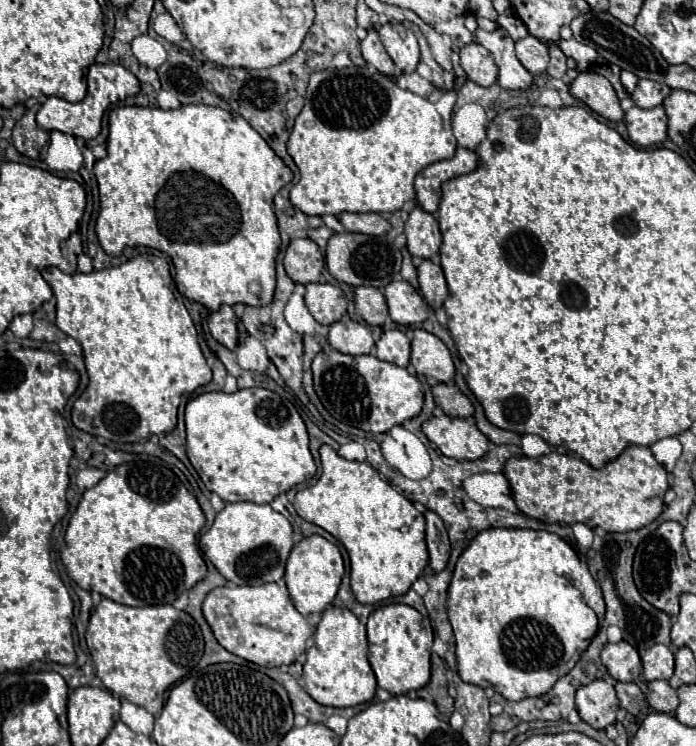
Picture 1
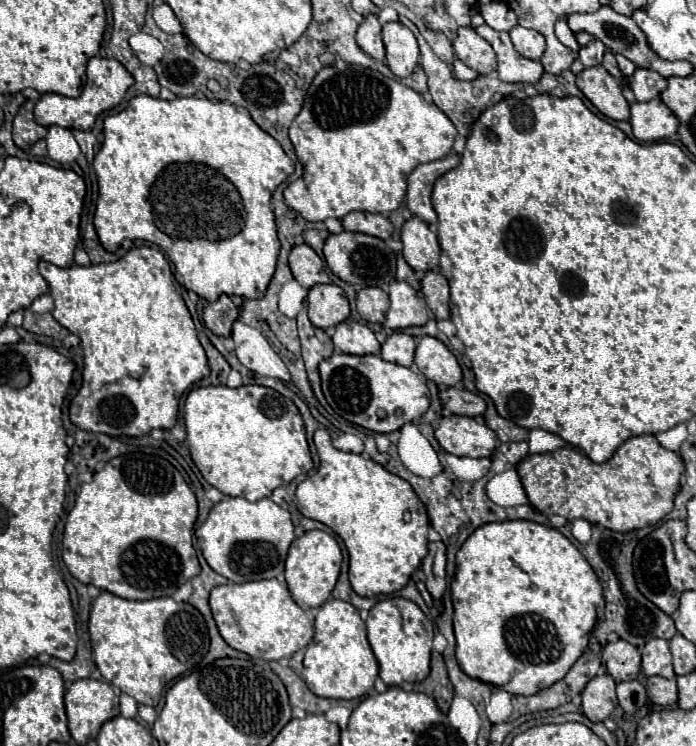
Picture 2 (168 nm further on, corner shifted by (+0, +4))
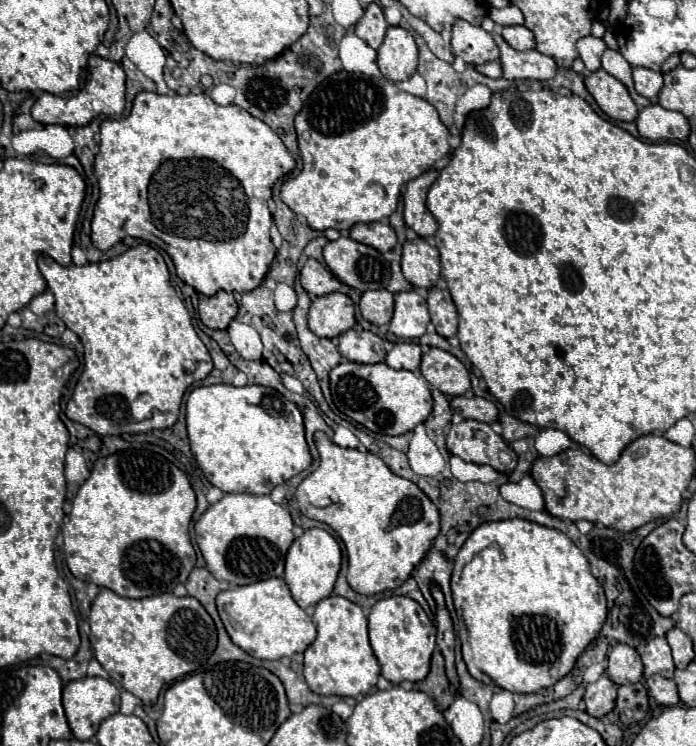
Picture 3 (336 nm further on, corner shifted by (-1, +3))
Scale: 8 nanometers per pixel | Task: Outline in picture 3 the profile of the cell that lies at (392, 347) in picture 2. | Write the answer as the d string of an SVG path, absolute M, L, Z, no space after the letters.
M398 342L394 344L392 352L388 352L386 356L386 364L390 368L404 368L404 370L412 370L416 372L420 368L420 360L422 360L422 348L414 342Z

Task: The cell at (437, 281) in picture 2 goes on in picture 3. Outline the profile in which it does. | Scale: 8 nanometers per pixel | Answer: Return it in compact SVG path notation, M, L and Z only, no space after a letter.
M430 288L428 290L428 310L432 314L432 324L436 332L444 338L452 338L458 332L458 312L448 290Z

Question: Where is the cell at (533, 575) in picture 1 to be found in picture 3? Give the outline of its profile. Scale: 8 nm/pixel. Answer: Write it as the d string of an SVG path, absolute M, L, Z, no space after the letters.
M514 518L514 520L496 520L496 522L484 522L480 524L464 542L460 548L458 556L454 558L454 572L452 572L452 596L454 596L454 608L458 616L458 638L462 642L462 656L468 666L468 672L478 678L478 680L490 680L496 686L510 690L510 692L520 692L520 694L530 694L544 690L548 686L554 686L560 678L564 678L576 664L578 656L586 650L586 646L598 636L602 624L606 622L606 596L604 588L598 584L598 580L590 574L590 564L586 556L578 550L578 546L560 530L540 526L530 520Z

